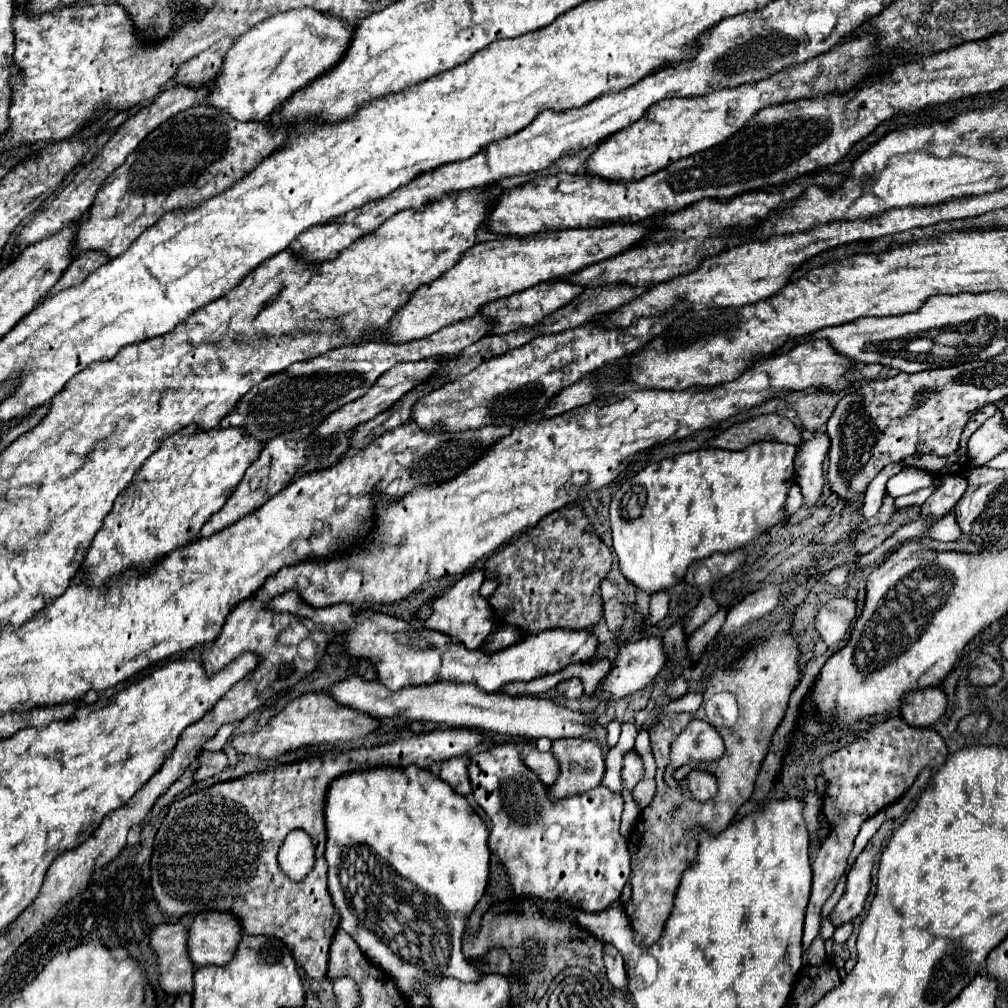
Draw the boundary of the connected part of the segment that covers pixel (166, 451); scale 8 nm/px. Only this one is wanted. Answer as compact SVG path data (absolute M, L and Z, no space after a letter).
M190 424L190 428L184 428L182 432L166 438L162 448L154 452L146 464L142 464L142 472L138 472L138 476L134 476L134 484L130 484L130 492L118 498L110 516L106 516L106 524L94 538L94 544L90 546L80 568L86 576L86 584L104 586L110 576L118 576L128 568L150 568L168 552L192 542L204 522L232 496L246 468L258 458L258 452L262 452L262 442L246 436L244 428L212 428L210 432L198 432L198 428Z

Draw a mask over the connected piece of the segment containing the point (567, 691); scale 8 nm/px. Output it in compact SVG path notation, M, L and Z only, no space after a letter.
M570 678L570 680L564 680L560 682L558 686L558 692L566 698L580 698L582 696L582 682L578 678Z

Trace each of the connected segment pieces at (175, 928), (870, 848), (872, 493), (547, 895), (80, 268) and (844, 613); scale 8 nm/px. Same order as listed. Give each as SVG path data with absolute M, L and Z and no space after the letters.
M182 922L160 924L154 928L150 944L158 956L160 984L168 994L192 992L194 964L186 946L188 928Z
M888 820L882 824L882 828L874 834L874 838L868 842L868 846L856 858L852 870L848 872L846 890L830 916L830 922L834 926L842 926L862 912L862 906L870 892L870 874L872 874L872 866L874 866L874 856L882 848L882 840L884 840L884 836L888 836L890 830L892 830L892 822Z
M902 462L888 464L888 466L870 482L870 486L868 486L868 490L866 490L866 496L864 496L864 504L862 504L862 508L860 508L864 518L872 518L872 516L878 514L880 504L882 504L882 498L886 496L886 482L888 482L894 474L898 474L902 468L904 468Z
M496 744L486 752L470 756L468 776L476 804L492 822L490 850L506 868L516 896L538 896L586 912L602 912L620 898L620 892L630 876L628 842L620 834L620 816L624 810L620 794L598 786L590 792L550 802L546 798L546 786L542 786L534 772L524 766L516 744Z
M86 252L86 256L76 256L76 260L66 268L62 278L56 282L56 286L50 290L50 294L56 294L64 288L70 288L74 284L84 282L84 278L98 270L102 264L106 264L106 252Z
M844 596L832 598L820 608L816 616L816 630L828 648L834 648L838 646L840 640L844 640L850 622L854 620L854 612L856 612L856 602Z

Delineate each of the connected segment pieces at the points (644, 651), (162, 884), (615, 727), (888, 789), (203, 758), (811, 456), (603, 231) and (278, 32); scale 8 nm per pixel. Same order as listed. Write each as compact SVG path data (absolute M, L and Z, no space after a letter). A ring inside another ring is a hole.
M650 636L624 646L614 670L602 680L602 692L608 698L624 698L648 686L666 666L668 654L660 636Z
M444 728L428 734L418 734L410 738L398 738L390 744L370 748L370 750L350 750L348 756L340 752L326 752L322 756L308 756L304 760L280 766L274 772L252 774L240 780L220 782L196 794L190 794L184 800L178 800L170 806L154 842L152 854L152 888L154 896L168 916L180 918L186 914L198 914L206 910L222 910L234 912L242 920L242 930L246 936L250 934L266 934L280 938L290 948L296 964L314 980L326 976L328 968L328 950L334 938L334 922L338 930L338 912L332 904L326 872L328 864L324 860L326 846L326 826L324 826L324 806L326 806L326 788L342 774L350 774L354 770L368 770L376 766L392 766L406 768L416 764L418 768L430 768L434 762L444 762L454 756L464 756L474 750L474 746L484 744L486 738L476 728ZM292 830L304 830L314 844L314 868L306 874L302 882L292 882L282 868L278 866L278 850Z
M613 720L607 726L607 745L609 748L613 748L618 740L621 733L621 724L617 720Z
M900 716L886 718L864 732L864 738L848 744L848 750L832 752L822 760L822 778L826 780L826 790L822 798L822 812L828 818L830 834L822 842L818 856L812 864L814 880L808 910L804 919L802 946L808 950L812 940L820 932L820 910L824 902L836 888L838 878L846 870L846 858L852 852L854 838L864 820L880 812L884 806L898 802L914 784L918 772L924 766L940 768L948 756L948 746L934 728L914 728L906 724Z
M202 752L200 754L200 768L198 768L198 780L210 778L222 770L228 768L228 758L224 752Z
M816 432L810 440L804 440L796 454L796 482L804 494L804 508L816 506L826 482L822 474L822 462L830 450L830 440L824 432Z
M650 220L640 224L604 224L602 228L550 230L522 238L504 238L474 244L462 254L460 262L454 268L444 272L432 284L420 286L410 296L406 306L402 306L390 320L386 342L402 344L408 340L426 338L444 326L474 316L488 302L512 296L556 276L570 276L586 268L586 264L606 260L606 256L616 256L618 252L622 252L622 248L630 248L630 244L638 240L638 236L646 236L646 228L650 228Z
M298 8L276 14L236 38L206 102L230 112L236 120L262 122L280 110L282 104L298 90L330 72L330 68L334 68L334 64L338 64L338 60L346 54L350 36L354 36L352 24L314 8Z

